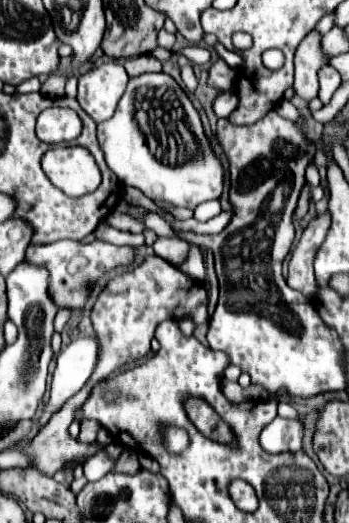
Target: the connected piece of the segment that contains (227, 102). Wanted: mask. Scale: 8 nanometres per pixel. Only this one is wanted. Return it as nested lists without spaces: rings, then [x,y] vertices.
[[[221,93],[213,103],[213,111],[217,117],[229,117],[237,107],[239,107],[239,99],[235,93]]]

